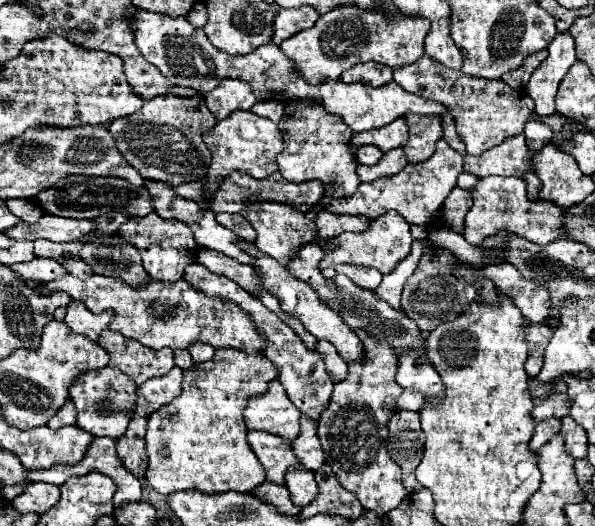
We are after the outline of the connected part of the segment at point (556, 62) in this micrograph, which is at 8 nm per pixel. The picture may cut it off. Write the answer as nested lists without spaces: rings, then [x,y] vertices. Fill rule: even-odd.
[[[568,31],[558,33],[546,49],[548,49],[548,57],[532,73],[526,85],[526,93],[534,99],[536,103],[534,109],[538,115],[554,113],[554,97],[558,85],[568,73],[568,69],[576,63],[576,45]]]

